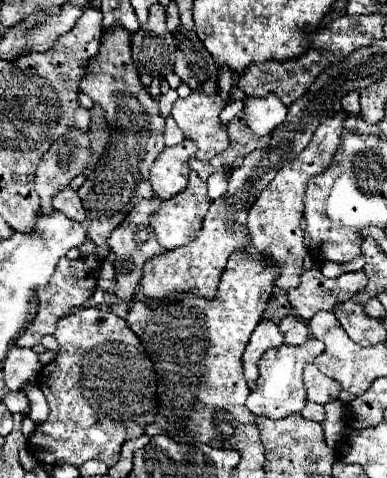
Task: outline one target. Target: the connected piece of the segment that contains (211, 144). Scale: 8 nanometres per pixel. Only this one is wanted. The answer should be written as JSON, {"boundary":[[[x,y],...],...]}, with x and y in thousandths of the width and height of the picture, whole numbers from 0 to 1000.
{"boundary":[[[566,140],[566,169],[561,169],[561,195],[535,199],[535,195],[494,195],[478,207],[457,207],[447,215],[442,241],[452,249],[452,257],[473,270],[478,287],[509,295],[512,316],[504,328],[519,337],[553,331],[558,324],[581,316],[592,308],[592,287],[581,266],[571,262],[566,236],[576,228],[576,215],[592,207],[592,186],[602,182],[602,153],[592,140]]]}

